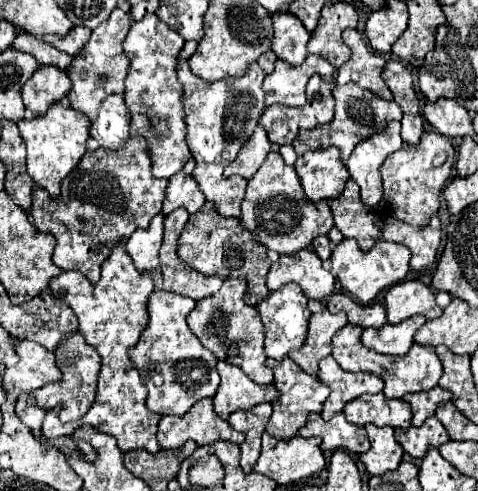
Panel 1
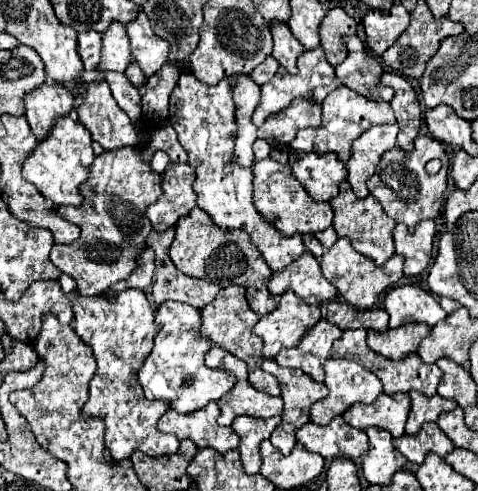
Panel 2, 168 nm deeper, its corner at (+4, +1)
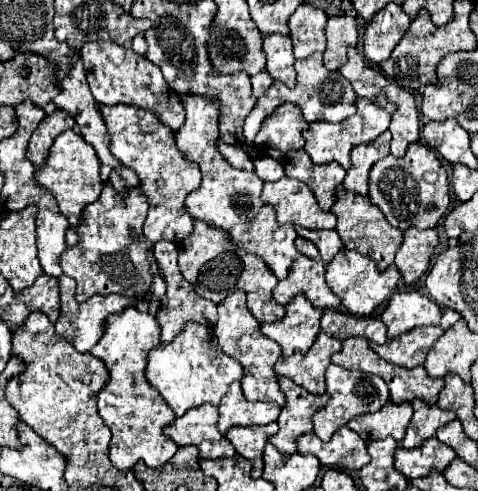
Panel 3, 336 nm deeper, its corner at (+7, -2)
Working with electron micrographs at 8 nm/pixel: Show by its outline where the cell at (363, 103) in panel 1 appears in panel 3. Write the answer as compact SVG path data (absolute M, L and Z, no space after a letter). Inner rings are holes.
M357 98L357 114L355 116L351 116L343 122L337 122L337 124L331 124L331 122L309 124L309 128L303 132L305 152L311 156L311 160L315 164L337 162L347 170L351 166L351 158L349 158L351 148L357 144L365 144L365 142L375 140L379 134L383 134L389 128L389 122L391 122L391 114L387 114L385 110L381 110L375 104L369 104L365 98Z

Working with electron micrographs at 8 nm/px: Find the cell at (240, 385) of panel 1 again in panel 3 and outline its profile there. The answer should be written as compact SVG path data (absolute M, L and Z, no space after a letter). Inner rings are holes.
M235 382L225 398L219 404L219 422L217 430L225 434L233 426L253 426L253 424L271 424L279 418L279 406L269 402L249 402L241 392L241 384Z

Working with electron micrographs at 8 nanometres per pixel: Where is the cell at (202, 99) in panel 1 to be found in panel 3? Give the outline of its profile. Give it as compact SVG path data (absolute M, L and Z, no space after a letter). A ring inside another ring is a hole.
M181 98L187 120L181 126L181 130L175 132L177 148L185 158L199 164L203 172L203 182L199 190L195 190L187 200L187 212L193 220L203 220L211 228L219 228L231 236L231 240L241 246L243 250L259 256L267 268L277 276L285 278L289 274L289 268L293 260L297 260L299 252L295 248L297 232L291 224L279 224L273 206L265 204L261 200L263 182L253 172L241 172L225 158L221 158L215 142L217 142L217 102L209 102L209 98Z

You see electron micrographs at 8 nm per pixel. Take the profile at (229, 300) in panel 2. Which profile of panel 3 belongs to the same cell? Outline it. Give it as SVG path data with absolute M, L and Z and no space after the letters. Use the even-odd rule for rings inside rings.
M237 290L231 296L227 296L225 302L221 302L219 320L213 326L213 332L215 332L217 340L219 340L221 350L243 366L241 388L243 388L245 398L251 400L251 402L275 402L277 406L285 406L285 396L283 396L283 392L279 388L277 372L273 368L277 364L279 356L281 356L281 348L275 348L277 344L261 334L259 322L247 310L245 292Z

